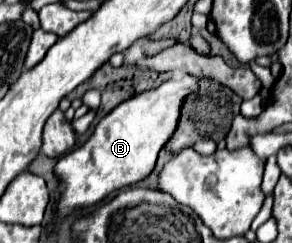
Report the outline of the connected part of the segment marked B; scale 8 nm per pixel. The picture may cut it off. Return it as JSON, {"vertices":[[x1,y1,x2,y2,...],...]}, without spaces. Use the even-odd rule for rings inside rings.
{"vertices":[[184,75,180,79,168,79,156,89,134,95,108,113,82,147,62,155,54,171,66,183,66,187,60,197,54,225,74,209,96,205,116,189,130,187,150,175,160,149,172,139,178,127,186,97,192,93,198,93,198,79,194,75]]}

